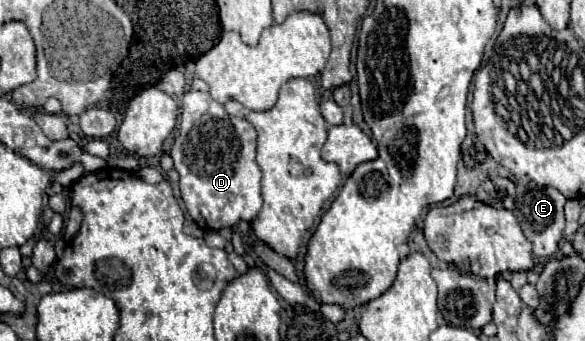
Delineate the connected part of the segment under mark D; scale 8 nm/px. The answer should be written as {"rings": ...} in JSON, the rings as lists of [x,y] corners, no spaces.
{"rings":[[[186,91],[182,121],[170,157],[180,173],[180,193],[190,217],[202,227],[218,231],[238,221],[252,221],[262,207],[260,169],[256,163],[256,131],[240,117],[230,117],[210,93]]]}

